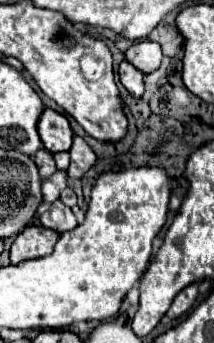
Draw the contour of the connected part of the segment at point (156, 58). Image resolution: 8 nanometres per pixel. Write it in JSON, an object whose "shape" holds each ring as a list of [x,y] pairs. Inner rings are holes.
{"shape":[[[144,40],[144,42],[134,42],[128,50],[126,50],[126,60],[130,64],[134,64],[138,70],[142,70],[144,74],[150,74],[154,70],[160,68],[162,64],[162,50],[158,42],[152,40]]]}

